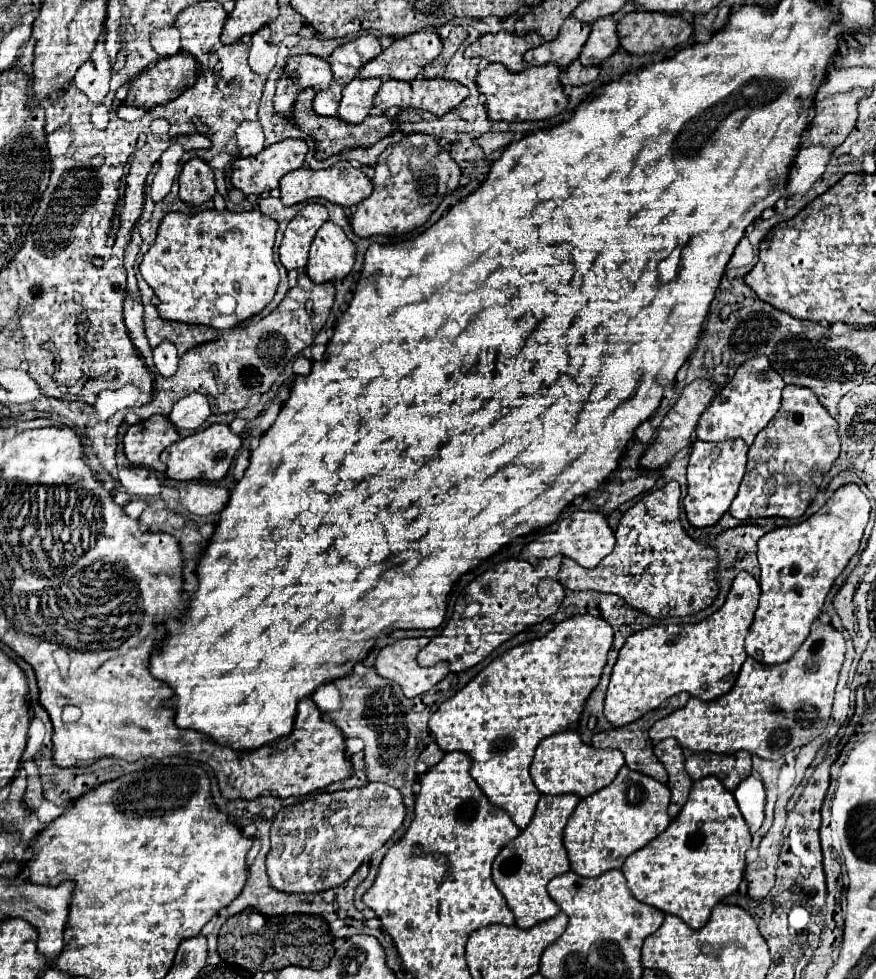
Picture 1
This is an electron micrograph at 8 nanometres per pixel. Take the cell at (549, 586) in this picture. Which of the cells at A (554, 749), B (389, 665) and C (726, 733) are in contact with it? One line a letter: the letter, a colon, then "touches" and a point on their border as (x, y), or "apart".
A: apart
B: touches (434, 663)
C: apart

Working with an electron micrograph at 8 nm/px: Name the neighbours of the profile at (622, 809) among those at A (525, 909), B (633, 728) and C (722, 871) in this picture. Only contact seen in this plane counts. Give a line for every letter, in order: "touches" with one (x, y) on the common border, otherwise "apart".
A: touches (563, 835)
B: touches (645, 773)
C: touches (646, 843)

